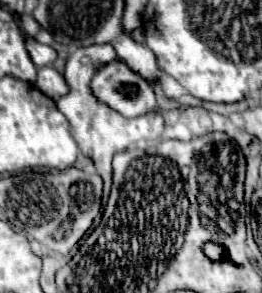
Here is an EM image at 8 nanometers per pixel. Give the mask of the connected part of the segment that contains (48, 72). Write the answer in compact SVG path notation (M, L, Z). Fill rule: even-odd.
M41 67L37 71L37 81L35 81L37 89L41 89L41 93L45 93L47 97L59 99L65 93L69 93L69 85L63 79L61 73L57 73L53 67Z

